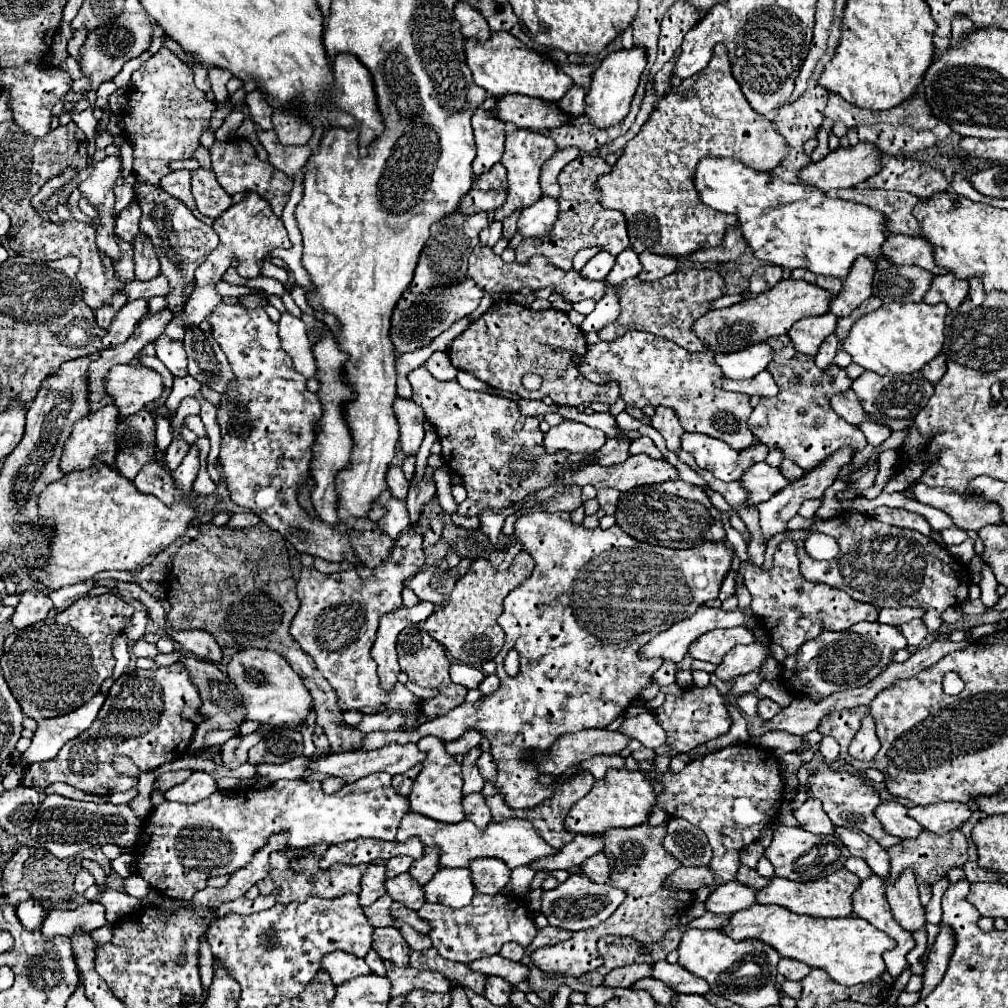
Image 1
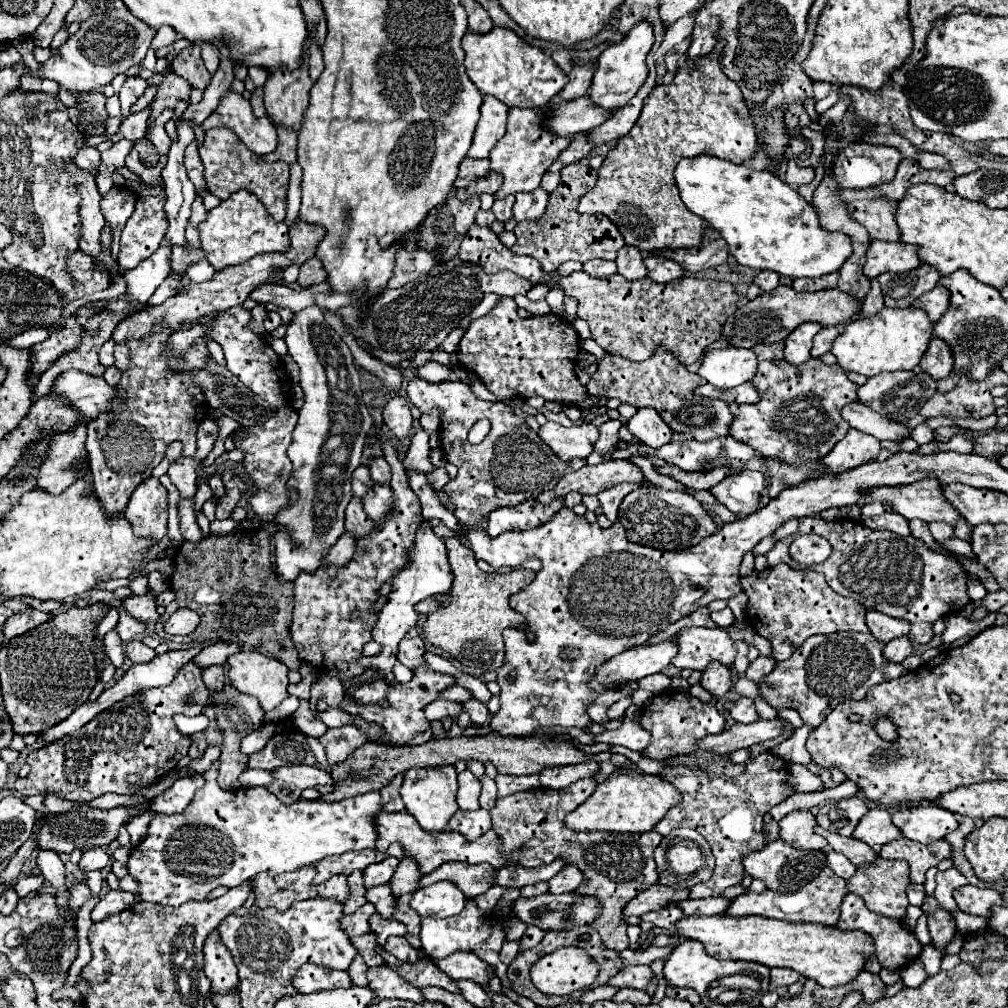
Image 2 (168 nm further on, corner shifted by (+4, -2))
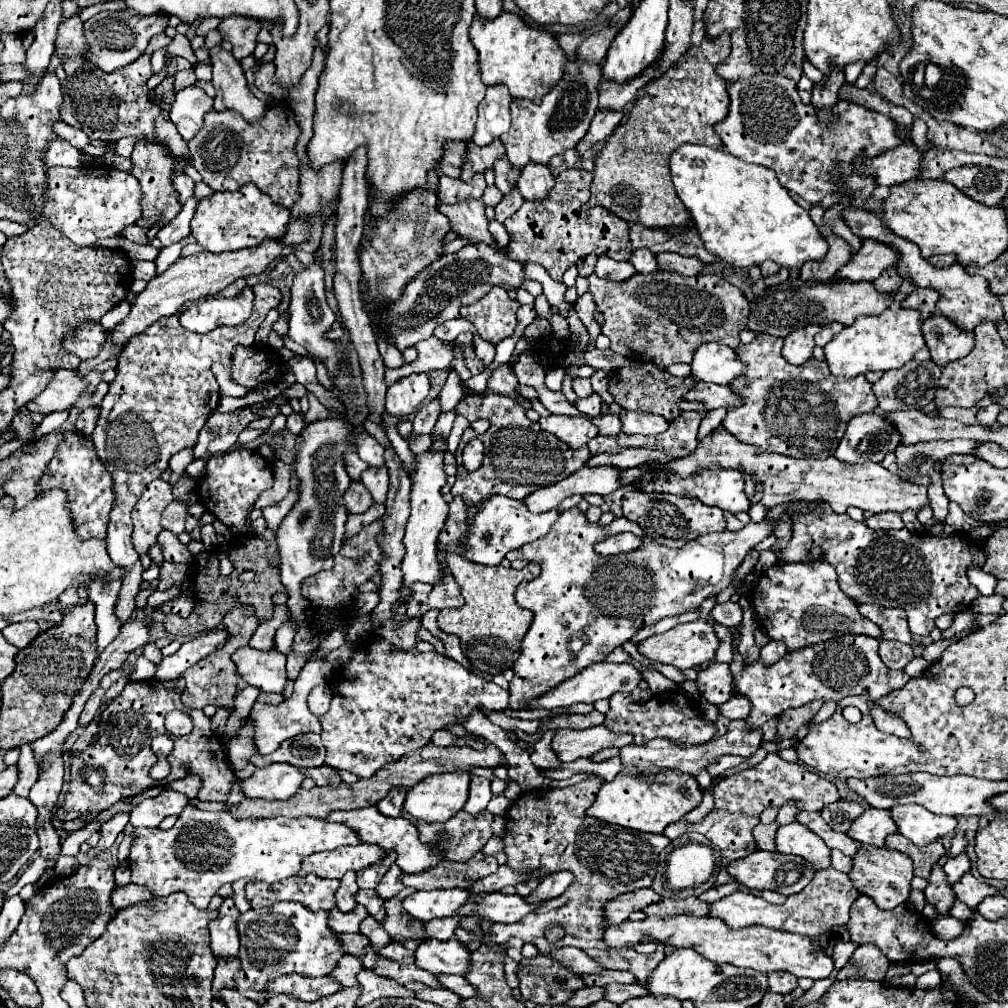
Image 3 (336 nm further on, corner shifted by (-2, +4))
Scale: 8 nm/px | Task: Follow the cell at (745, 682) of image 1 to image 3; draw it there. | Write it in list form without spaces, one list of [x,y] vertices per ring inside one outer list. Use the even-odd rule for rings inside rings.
[[[770,640],[766,646],[762,646],[762,650],[760,650],[760,658],[762,658],[766,664],[772,664],[772,662],[778,662],[786,652],[788,652],[788,650],[786,650],[784,642]]]

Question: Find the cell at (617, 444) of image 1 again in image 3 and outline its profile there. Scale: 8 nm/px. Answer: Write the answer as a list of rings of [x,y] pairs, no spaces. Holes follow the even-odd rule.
[[[600,414],[600,416],[592,418],[592,422],[598,426],[598,432],[604,436],[620,432],[620,418],[614,414]]]

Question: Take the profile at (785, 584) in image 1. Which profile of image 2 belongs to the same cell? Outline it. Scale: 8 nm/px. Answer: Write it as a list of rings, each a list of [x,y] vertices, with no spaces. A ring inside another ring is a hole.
[[[778,564],[774,568],[752,570],[740,578],[742,590],[748,594],[746,614],[752,628],[772,642],[772,652],[776,660],[788,660],[794,650],[814,634],[832,634],[842,630],[868,632],[866,608],[856,600],[844,598],[828,588],[820,572],[792,570],[788,564]]]

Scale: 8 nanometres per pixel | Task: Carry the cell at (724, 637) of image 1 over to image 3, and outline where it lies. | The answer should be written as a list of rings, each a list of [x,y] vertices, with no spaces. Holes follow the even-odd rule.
[[[716,594],[708,597],[701,605],[700,610],[702,617],[690,624],[678,624],[672,630],[664,632],[664,634],[654,634],[648,640],[638,644],[638,652],[642,656],[646,656],[652,662],[662,662],[662,664],[670,664],[678,670],[686,670],[686,668],[694,668],[700,666],[702,662],[708,662],[714,658],[716,648],[718,648],[718,638],[712,632],[712,626],[706,622],[707,616],[710,614],[712,608],[716,605]]]

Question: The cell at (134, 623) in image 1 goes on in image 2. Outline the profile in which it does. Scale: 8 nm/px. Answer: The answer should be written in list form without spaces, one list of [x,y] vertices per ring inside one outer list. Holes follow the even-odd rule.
[[[114,628],[112,632],[108,632],[108,634],[104,636],[104,642],[106,642],[106,652],[108,652],[112,664],[114,664],[116,668],[120,668],[122,662],[124,662],[124,648],[122,648],[122,640],[120,640],[120,636],[118,636],[118,630]]]

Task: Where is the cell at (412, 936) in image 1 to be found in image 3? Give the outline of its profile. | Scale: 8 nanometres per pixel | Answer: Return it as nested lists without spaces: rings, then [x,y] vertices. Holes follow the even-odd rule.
[[[390,942],[388,946],[380,948],[378,954],[382,958],[390,958],[390,960],[396,960],[400,964],[414,964],[414,952],[412,950],[406,950],[400,942]]]

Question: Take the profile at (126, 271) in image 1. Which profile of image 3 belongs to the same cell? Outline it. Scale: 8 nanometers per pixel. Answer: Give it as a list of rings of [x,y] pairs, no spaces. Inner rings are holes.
[[[56,138],[48,142],[48,152],[46,152],[46,166],[76,166],[80,168],[80,150],[76,150],[70,142]]]

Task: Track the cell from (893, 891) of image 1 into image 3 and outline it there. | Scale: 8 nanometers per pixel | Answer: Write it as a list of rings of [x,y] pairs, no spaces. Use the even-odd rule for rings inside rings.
[[[864,844],[858,854],[852,856],[852,870],[848,872],[848,878],[852,880],[854,888],[860,894],[870,896],[878,908],[882,910],[892,910],[898,904],[904,904],[910,894],[910,880],[914,878],[912,874],[912,862],[908,856],[888,850],[886,846],[868,846]]]

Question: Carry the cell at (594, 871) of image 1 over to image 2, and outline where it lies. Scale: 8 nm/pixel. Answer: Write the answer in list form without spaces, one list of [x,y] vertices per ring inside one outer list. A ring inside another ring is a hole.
[[[570,864],[570,866],[562,868],[562,872],[558,872],[550,880],[550,892],[554,892],[554,894],[574,892],[578,888],[578,884],[582,884],[582,872]]]

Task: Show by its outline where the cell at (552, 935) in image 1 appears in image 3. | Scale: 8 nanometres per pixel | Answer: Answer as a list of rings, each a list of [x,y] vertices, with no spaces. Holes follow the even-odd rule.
[[[541,953],[526,962],[520,962],[518,978],[524,1000],[548,1006],[564,1004],[576,990],[584,986],[576,974]]]

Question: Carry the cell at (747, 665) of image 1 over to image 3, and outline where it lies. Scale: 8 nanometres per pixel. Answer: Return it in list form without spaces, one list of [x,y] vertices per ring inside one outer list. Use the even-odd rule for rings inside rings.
[[[710,664],[700,670],[696,686],[710,704],[724,704],[732,696],[732,674],[728,664]]]

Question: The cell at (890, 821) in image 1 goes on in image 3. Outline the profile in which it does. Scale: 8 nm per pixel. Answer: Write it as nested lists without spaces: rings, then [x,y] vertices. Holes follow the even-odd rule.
[[[866,808],[864,814],[852,822],[852,826],[846,834],[850,838],[858,840],[860,844],[884,846],[886,836],[890,836],[894,832],[896,832],[896,824],[892,822],[892,816],[888,810]]]

